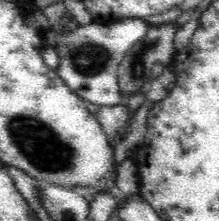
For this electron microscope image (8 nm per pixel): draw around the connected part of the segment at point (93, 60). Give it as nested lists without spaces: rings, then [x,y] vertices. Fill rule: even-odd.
[[[119,18],[103,24],[94,22],[89,25],[79,25],[73,30],[67,29],[62,34],[57,34],[49,28],[42,31],[42,36],[44,35],[46,46],[52,47],[58,53],[59,63],[56,72],[59,78],[75,95],[84,99],[92,108],[96,108],[105,105],[119,105],[125,100],[119,89],[118,69],[126,53],[139,41],[143,41],[149,27],[151,24],[142,18]]]

